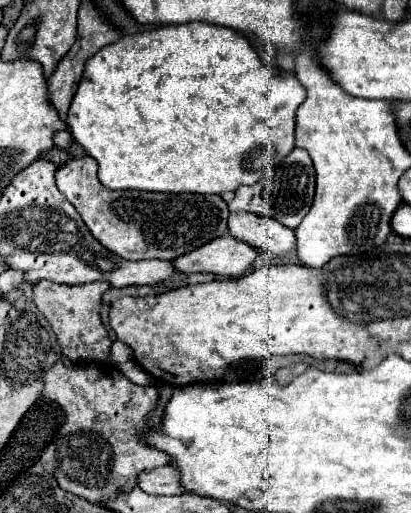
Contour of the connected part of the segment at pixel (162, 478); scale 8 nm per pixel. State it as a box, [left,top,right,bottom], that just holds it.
[137,465,185,495]

